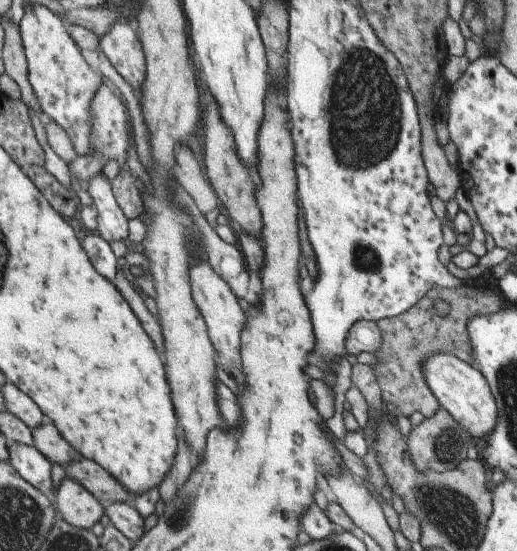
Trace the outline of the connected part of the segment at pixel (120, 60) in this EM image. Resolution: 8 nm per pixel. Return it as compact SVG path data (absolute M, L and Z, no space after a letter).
M119 21L113 22L109 32L99 37L98 48L109 60L115 72L131 84L137 96L137 88L143 82L143 54L133 30Z

